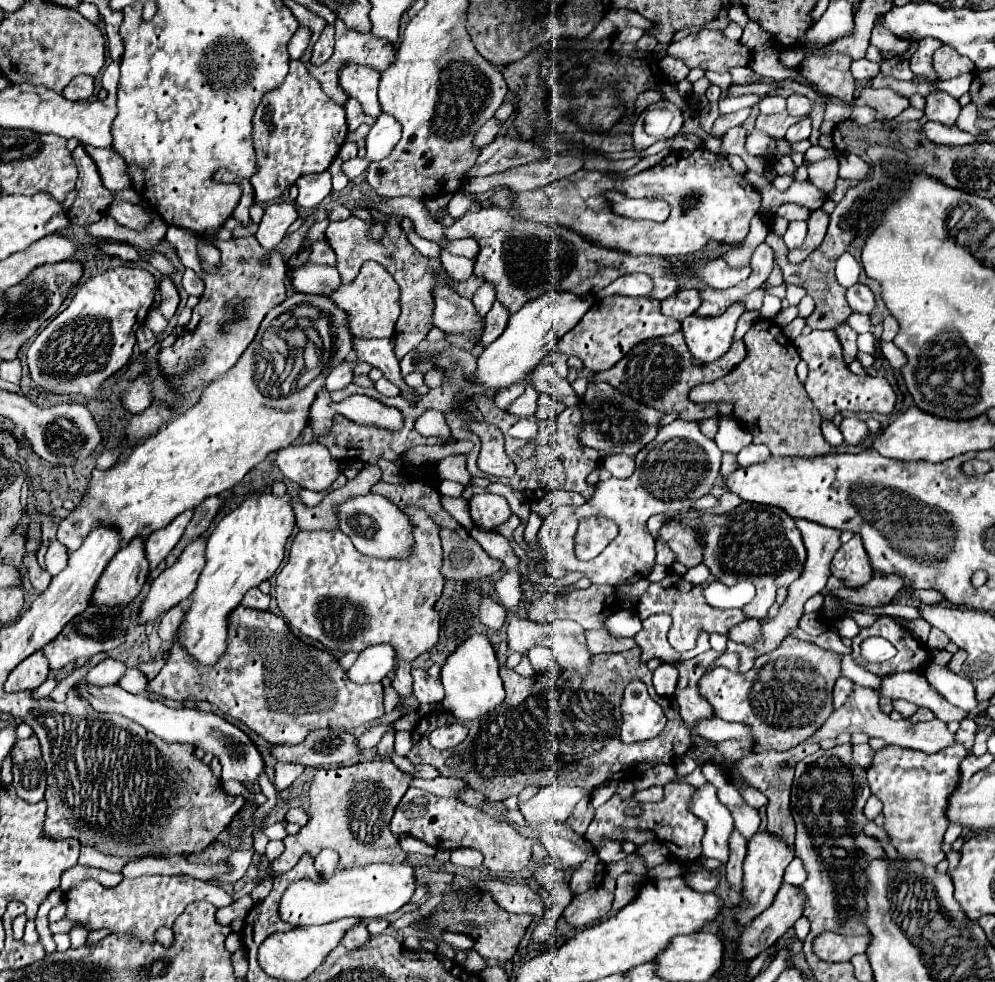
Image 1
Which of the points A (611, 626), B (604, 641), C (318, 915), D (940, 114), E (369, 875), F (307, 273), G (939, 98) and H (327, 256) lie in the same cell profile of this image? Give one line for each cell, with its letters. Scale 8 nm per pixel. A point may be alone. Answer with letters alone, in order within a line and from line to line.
A
B
C E
D G
F
H

